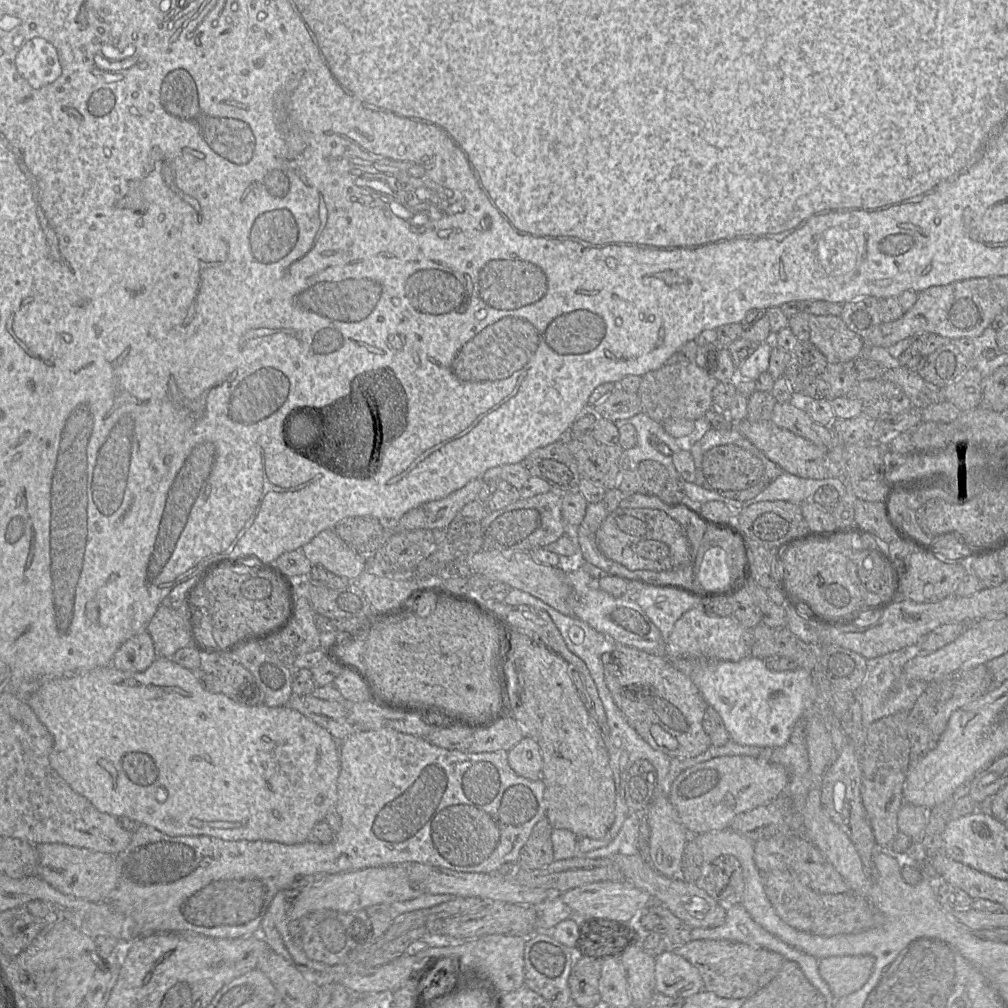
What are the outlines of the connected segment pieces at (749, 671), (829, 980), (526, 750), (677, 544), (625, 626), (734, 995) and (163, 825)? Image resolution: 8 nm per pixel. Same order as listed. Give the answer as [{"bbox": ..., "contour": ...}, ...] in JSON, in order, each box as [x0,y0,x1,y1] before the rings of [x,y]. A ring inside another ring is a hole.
[{"bbox":[670,656,818,745],"contour":[[[753,656],[737,662],[686,657],[670,661],[690,678],[707,704],[720,715],[731,740],[741,745],[785,745],[795,723],[809,705],[817,703],[818,690],[812,673],[804,668],[774,672],[768,669],[765,660]]]},{"bbox":[819,955,874,999],"contour":[[[868,955],[831,956],[819,960],[819,973],[836,999],[845,997],[862,988],[874,968],[874,959]]]},{"bbox":[508,737,542,780],"contour":[[[524,737],[508,751],[508,763],[519,776],[530,780],[541,779],[542,754],[539,745],[531,737]]]},{"bbox":[596,508,692,571],"contour":[[[617,508],[596,533],[600,551],[630,571],[670,571],[692,561],[692,548],[683,527],[667,513],[652,508]]]},{"bbox":[567,567,666,657],"contour":[[[583,567],[567,572],[573,593],[568,604],[574,616],[587,623],[596,631],[622,645],[630,646],[659,657],[666,657],[666,642],[659,629],[642,608],[630,599],[615,598],[597,587],[597,581]]]},{"bbox":[670,940,788,999],"contour":[[[726,940],[690,941],[679,947],[671,947],[670,950],[698,969],[704,984],[703,990],[727,999],[747,999],[754,995],[769,984],[784,962],[788,961],[779,953]]]},{"bbox":[26,657,339,844],"contour":[[[157,657],[146,670],[140,672],[123,671],[108,665],[48,680],[40,685],[26,703],[53,737],[49,757],[51,767],[76,793],[86,797],[101,812],[114,817],[127,816],[169,836],[208,835],[228,841],[265,840],[298,844],[310,838],[314,825],[324,820],[338,799],[339,742],[325,728],[286,706],[245,705],[224,693],[210,692],[203,687],[197,673],[177,664],[171,657]]]}]

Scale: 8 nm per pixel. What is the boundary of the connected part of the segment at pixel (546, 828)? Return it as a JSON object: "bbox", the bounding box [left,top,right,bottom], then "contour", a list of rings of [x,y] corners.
{"bbox":[518,816,554,870],"contour":[[[546,816],[536,823],[520,850],[518,864],[521,869],[536,870],[544,868],[554,861],[552,831],[553,828]]]}

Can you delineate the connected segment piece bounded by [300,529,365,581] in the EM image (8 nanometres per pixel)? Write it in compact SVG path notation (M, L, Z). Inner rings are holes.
M334 529L320 532L300 550L312 565L322 565L331 573L351 581L365 571L365 556L350 547Z

